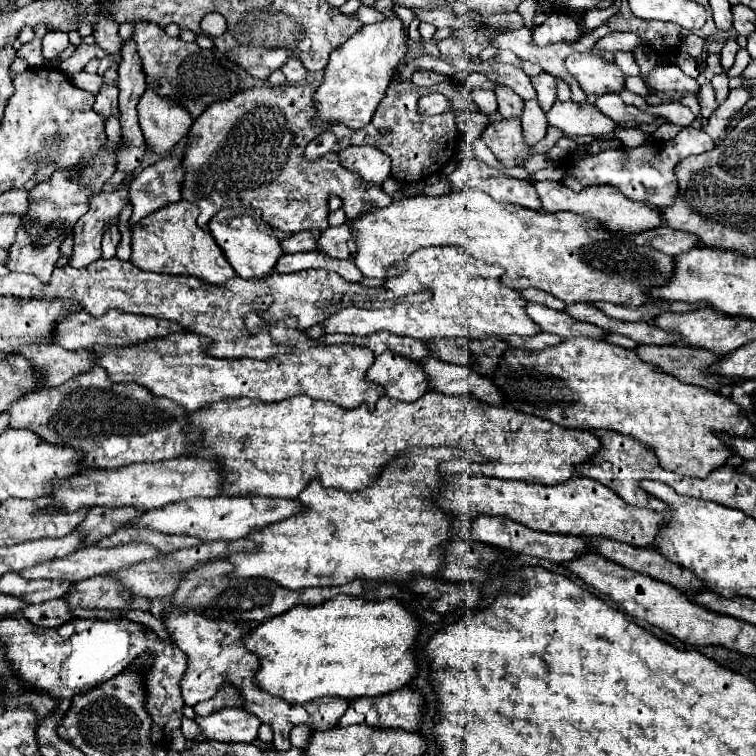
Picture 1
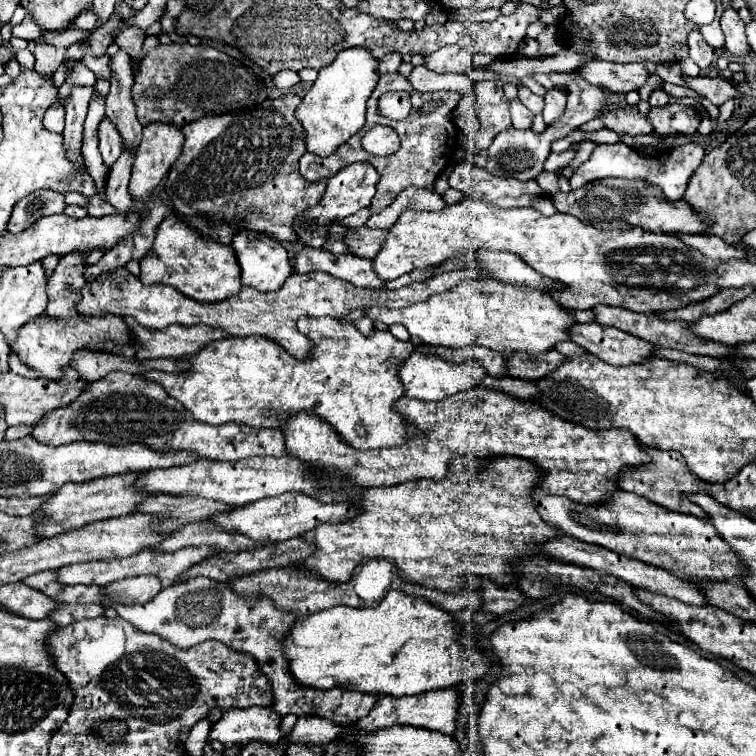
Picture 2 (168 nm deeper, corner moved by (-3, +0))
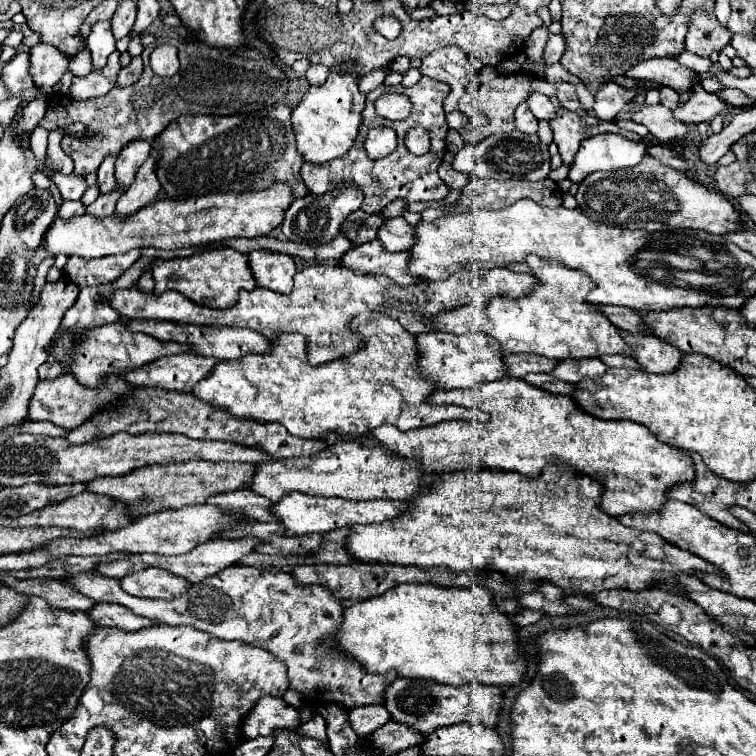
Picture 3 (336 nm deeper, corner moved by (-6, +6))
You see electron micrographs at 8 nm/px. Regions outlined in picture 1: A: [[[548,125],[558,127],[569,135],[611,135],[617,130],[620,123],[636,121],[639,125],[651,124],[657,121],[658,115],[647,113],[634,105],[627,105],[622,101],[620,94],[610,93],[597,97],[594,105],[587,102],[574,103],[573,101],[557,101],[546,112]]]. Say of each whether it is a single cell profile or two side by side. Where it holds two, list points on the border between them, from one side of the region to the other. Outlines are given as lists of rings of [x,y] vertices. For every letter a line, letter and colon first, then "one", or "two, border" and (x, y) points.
A: two, border (593, 106), (606, 114), (619, 123)

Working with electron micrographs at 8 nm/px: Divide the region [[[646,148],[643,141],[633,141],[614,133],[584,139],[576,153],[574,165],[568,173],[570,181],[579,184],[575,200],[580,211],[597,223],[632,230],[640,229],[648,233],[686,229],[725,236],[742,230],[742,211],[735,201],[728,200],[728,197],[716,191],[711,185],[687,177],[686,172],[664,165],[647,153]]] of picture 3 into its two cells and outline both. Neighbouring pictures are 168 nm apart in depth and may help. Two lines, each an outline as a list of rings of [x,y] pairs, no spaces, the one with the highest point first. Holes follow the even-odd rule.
[[[606,133],[584,139],[569,171],[573,183],[581,183],[598,171],[630,169],[641,163],[646,153],[646,143],[633,141],[620,134]]]
[[[644,153],[641,163],[630,169],[617,171],[598,171],[587,176],[579,184],[579,191],[575,200],[581,212],[586,213],[592,221],[624,227],[640,229],[648,233],[671,231],[677,229],[700,230],[714,235],[725,236],[741,231],[741,208],[735,201],[716,191],[711,185],[705,185],[696,179],[687,177],[686,172],[677,171],[669,165],[664,165],[658,159],[654,159],[649,153]]]

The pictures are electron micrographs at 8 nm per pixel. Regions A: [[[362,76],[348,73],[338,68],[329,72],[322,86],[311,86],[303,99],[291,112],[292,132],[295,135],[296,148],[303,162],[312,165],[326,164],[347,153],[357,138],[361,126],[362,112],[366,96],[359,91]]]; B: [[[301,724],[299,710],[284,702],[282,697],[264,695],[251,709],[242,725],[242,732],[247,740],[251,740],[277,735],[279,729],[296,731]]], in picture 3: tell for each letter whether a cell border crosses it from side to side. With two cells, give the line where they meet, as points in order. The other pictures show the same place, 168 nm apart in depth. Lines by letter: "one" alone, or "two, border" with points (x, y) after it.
A: one
B: one

